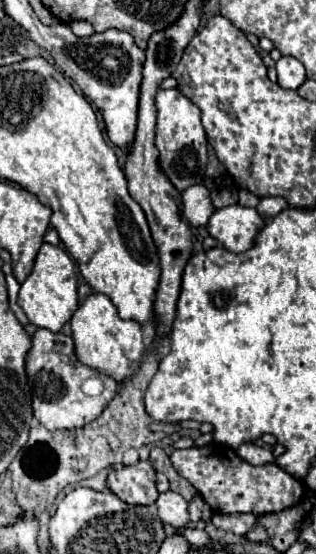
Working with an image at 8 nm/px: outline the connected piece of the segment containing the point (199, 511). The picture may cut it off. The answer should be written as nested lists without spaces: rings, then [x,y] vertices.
[[[200,496],[194,498],[194,502],[188,506],[188,512],[190,512],[190,520],[192,520],[192,522],[198,522],[200,518],[210,520],[212,514],[214,514],[214,512],[210,510],[210,506],[208,506]]]

